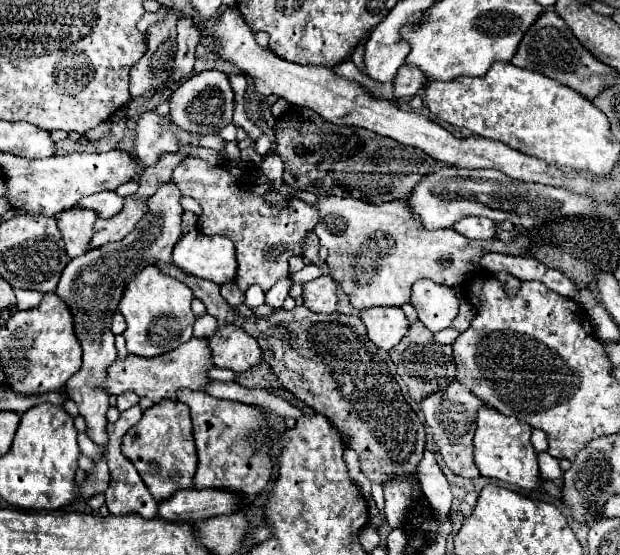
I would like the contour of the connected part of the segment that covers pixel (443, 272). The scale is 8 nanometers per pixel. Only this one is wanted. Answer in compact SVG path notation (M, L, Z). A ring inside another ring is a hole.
M318 194L316 210L320 220L314 228L322 246L328 248L328 266L332 278L340 282L344 294L350 298L352 308L366 310L372 306L402 306L410 302L410 292L414 282L426 278L446 286L458 286L466 280L470 270L480 266L488 272L508 272L520 280L540 280L550 290L562 296L574 296L576 286L570 282L560 270L548 268L536 258L520 258L510 254L520 254L522 250L530 250L528 238L524 238L524 228L516 228L518 236L512 244L504 244L500 240L468 240L452 228L444 230L420 230L412 222L404 200L394 200L386 204L370 204L354 198L342 198L334 194ZM482 252L490 252L484 254ZM504 252L504 254L498 254Z

